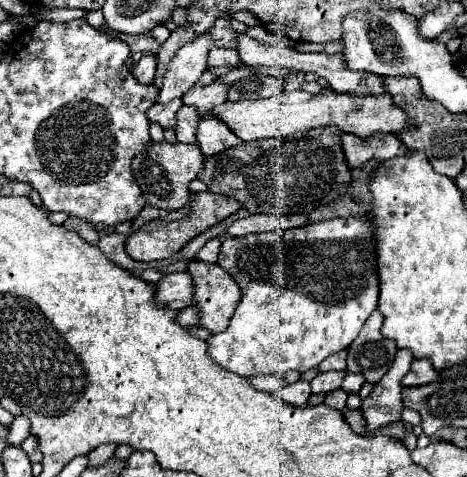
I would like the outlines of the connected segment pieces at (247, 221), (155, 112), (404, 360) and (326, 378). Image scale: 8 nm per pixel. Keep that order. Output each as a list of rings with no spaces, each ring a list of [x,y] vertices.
[[[250,214],[248,218],[236,220],[228,230],[226,236],[246,236],[256,232],[280,232],[288,228],[304,226],[304,216],[270,216],[270,214]]]
[[[172,100],[168,104],[154,104],[148,110],[148,120],[160,124],[162,128],[176,128],[176,110],[182,106],[182,100]]]
[[[398,350],[390,370],[376,384],[372,394],[366,400],[362,400],[362,412],[366,418],[368,430],[376,430],[380,426],[400,420],[400,412],[404,408],[402,396],[400,396],[400,390],[402,390],[400,382],[410,370],[412,360],[414,358],[410,350]]]
[[[320,372],[312,382],[312,392],[314,394],[328,394],[332,390],[338,390],[346,372]]]

